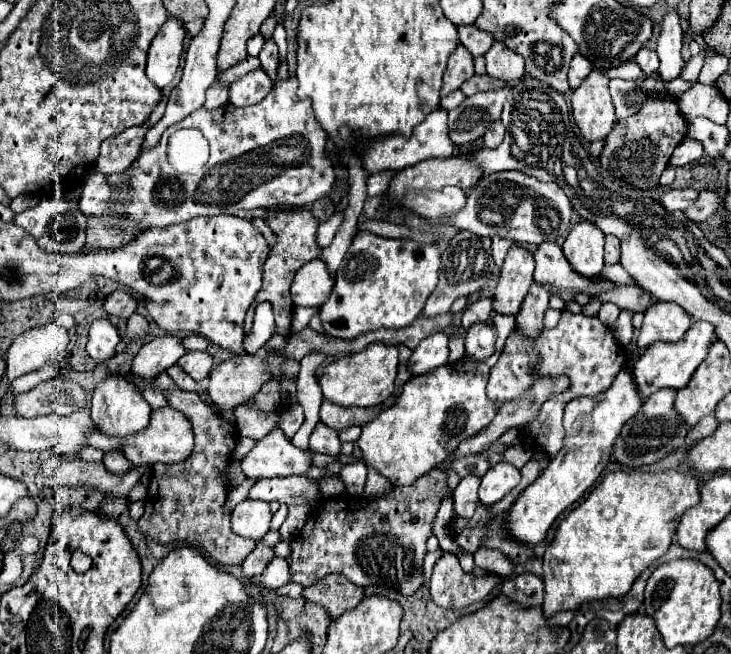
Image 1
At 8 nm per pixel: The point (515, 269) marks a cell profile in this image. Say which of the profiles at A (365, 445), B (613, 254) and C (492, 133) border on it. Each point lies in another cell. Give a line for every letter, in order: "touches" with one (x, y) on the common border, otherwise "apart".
A: touches (504, 314)
B: apart
C: apart

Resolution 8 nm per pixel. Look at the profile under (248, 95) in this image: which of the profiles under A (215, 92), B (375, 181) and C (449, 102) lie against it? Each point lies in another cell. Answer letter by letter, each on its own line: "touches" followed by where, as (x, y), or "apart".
A: touches (227, 95)
B: apart
C: apart

